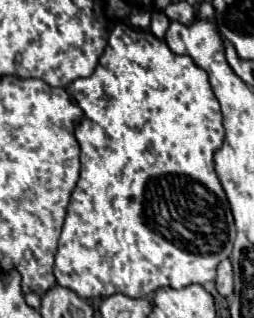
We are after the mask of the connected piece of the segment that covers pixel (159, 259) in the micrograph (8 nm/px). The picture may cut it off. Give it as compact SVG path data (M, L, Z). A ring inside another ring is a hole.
M119 22L109 34L107 48L103 56L99 58L95 72L89 78L77 78L71 84L71 92L77 98L79 108L85 112L85 118L81 126L77 128L77 142L81 146L81 174L79 174L75 192L71 194L71 202L69 202L65 224L63 224L61 238L59 238L59 250L55 254L57 284L75 290L81 298L109 298L117 292L127 294L131 298L145 298L159 288L171 286L175 290L181 290L191 284L205 286L209 282L215 282L217 264L229 258L233 250L235 224L233 224L233 216L231 216L225 190L217 178L215 162L213 162L215 152L219 150L219 146L223 146L225 130L223 130L219 102L215 94L211 92L211 86L207 84L207 74L201 68L197 68L189 56L179 56L171 52L163 40L157 40L147 30L137 30L137 28L131 28Z

